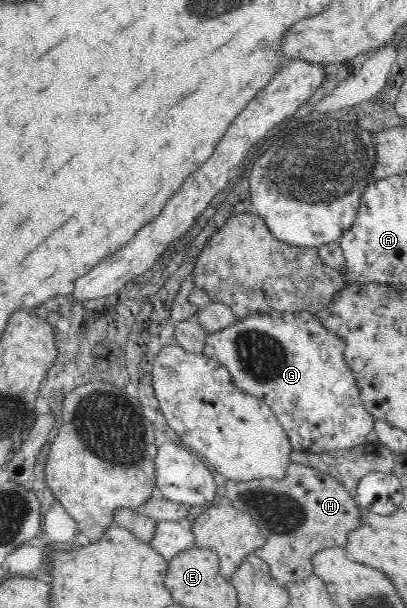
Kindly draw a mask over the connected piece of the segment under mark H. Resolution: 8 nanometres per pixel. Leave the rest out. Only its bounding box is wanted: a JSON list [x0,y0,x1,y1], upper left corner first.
[227,462,363,587]

